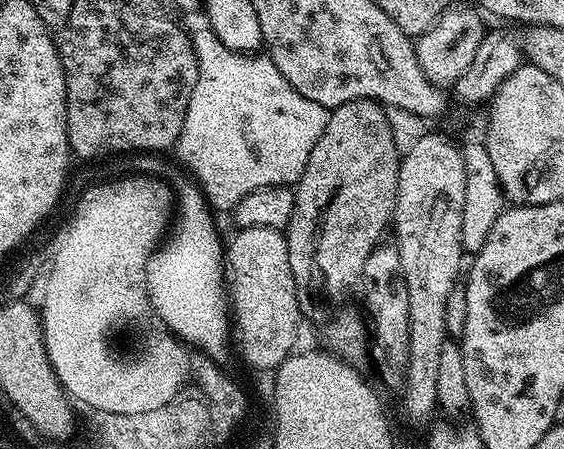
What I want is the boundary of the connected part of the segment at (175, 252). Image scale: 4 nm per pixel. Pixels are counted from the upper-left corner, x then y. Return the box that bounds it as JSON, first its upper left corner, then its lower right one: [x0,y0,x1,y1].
[117,153,232,363]

